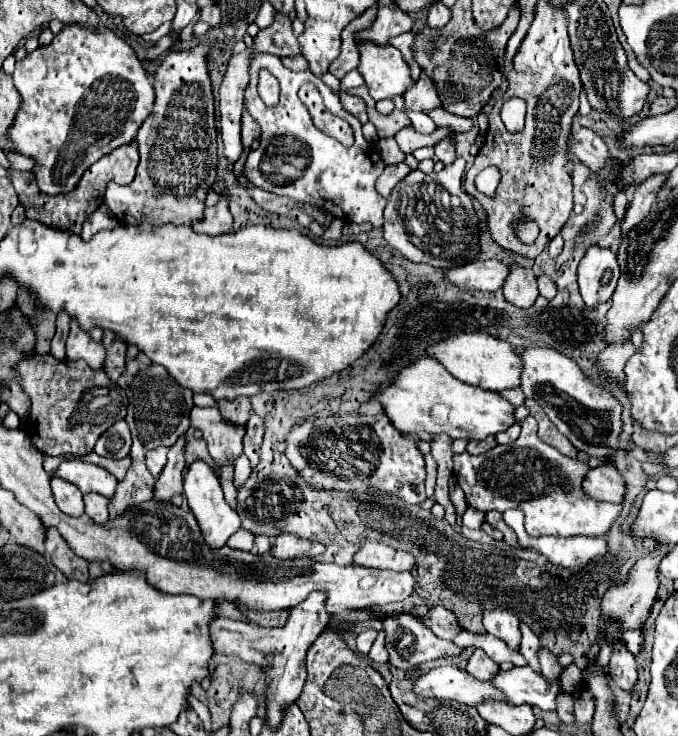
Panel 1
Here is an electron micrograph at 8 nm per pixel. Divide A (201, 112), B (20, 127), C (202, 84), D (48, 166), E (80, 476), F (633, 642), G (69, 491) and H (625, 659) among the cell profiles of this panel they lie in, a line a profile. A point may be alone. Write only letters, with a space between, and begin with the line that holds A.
A C
B D
E
F
G
H

